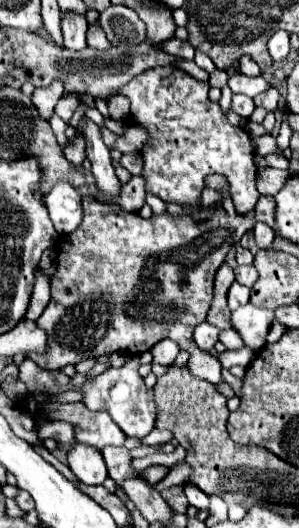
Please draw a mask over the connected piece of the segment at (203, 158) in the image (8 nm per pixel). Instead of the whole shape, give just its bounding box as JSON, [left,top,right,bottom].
[120,67,258,215]

